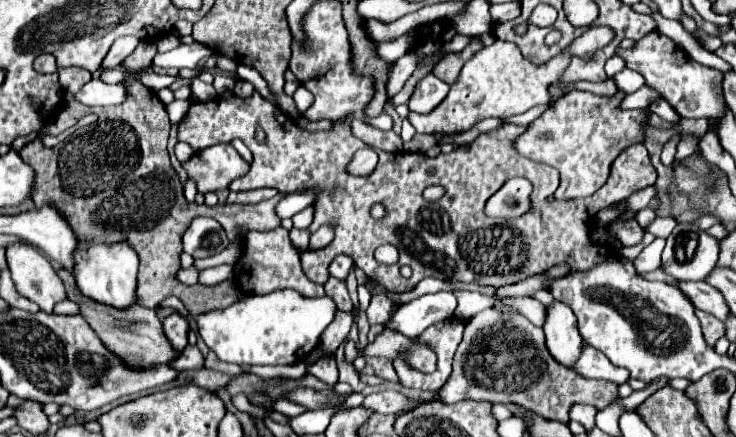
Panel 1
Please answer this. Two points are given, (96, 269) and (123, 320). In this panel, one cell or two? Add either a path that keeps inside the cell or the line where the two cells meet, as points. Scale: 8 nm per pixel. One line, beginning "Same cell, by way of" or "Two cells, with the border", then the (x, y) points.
Two cells, with the border (74, 280), (82, 295), (95, 299), (104, 305), (117, 307), (119, 310), (126, 310), (126, 307), (133, 306), (137, 302)

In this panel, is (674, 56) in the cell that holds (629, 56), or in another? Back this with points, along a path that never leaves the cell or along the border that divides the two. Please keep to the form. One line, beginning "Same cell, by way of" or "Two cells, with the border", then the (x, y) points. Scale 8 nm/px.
Same cell, by way of (651, 57)

